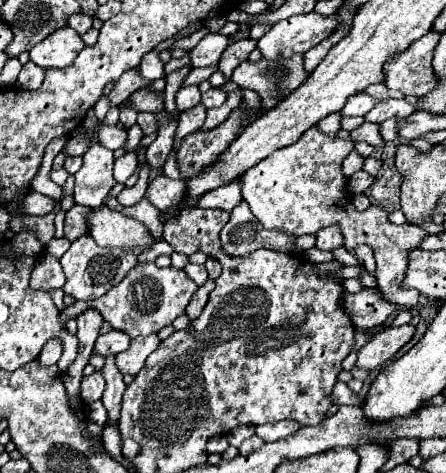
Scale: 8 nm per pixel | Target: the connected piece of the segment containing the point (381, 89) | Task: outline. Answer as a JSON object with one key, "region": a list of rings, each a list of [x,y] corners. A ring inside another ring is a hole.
{"region":[[[378,83],[378,85],[368,85],[366,89],[364,89],[364,93],[368,93],[368,95],[372,95],[372,97],[376,97],[376,99],[384,99],[384,97],[396,97],[396,99],[402,99],[404,95],[400,93],[400,91],[390,91],[384,83]]]}

